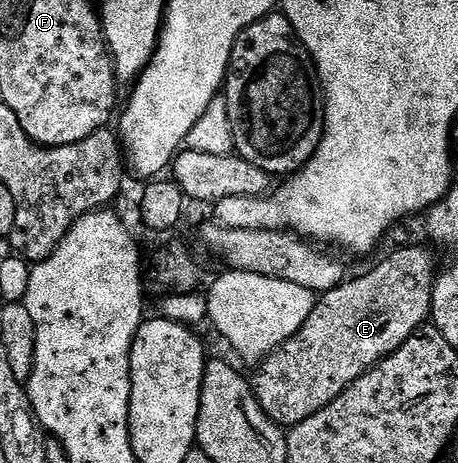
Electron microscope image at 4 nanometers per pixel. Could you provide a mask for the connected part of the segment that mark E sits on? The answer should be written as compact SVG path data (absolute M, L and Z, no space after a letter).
M413 244L410 248L395 249L386 260L379 261L370 272L363 273L358 280L346 279L339 287L331 289L330 292L320 293L316 306L311 310L311 318L307 318L307 322L303 322L303 326L295 335L287 342L283 342L283 346L276 348L267 359L256 365L257 373L252 373L253 392L267 415L286 430L294 428L299 422L311 418L311 414L319 414L319 410L323 410L323 406L331 406L331 402L335 402L335 398L339 398L339 394L343 394L343 390L347 390L347 386L351 386L363 373L370 372L380 360L386 360L391 354L395 354L395 350L399 350L399 346L403 346L403 342L407 342L407 338L411 338L430 319L433 311L433 284L437 280L438 271L439 264L433 261L432 254L427 249Z

